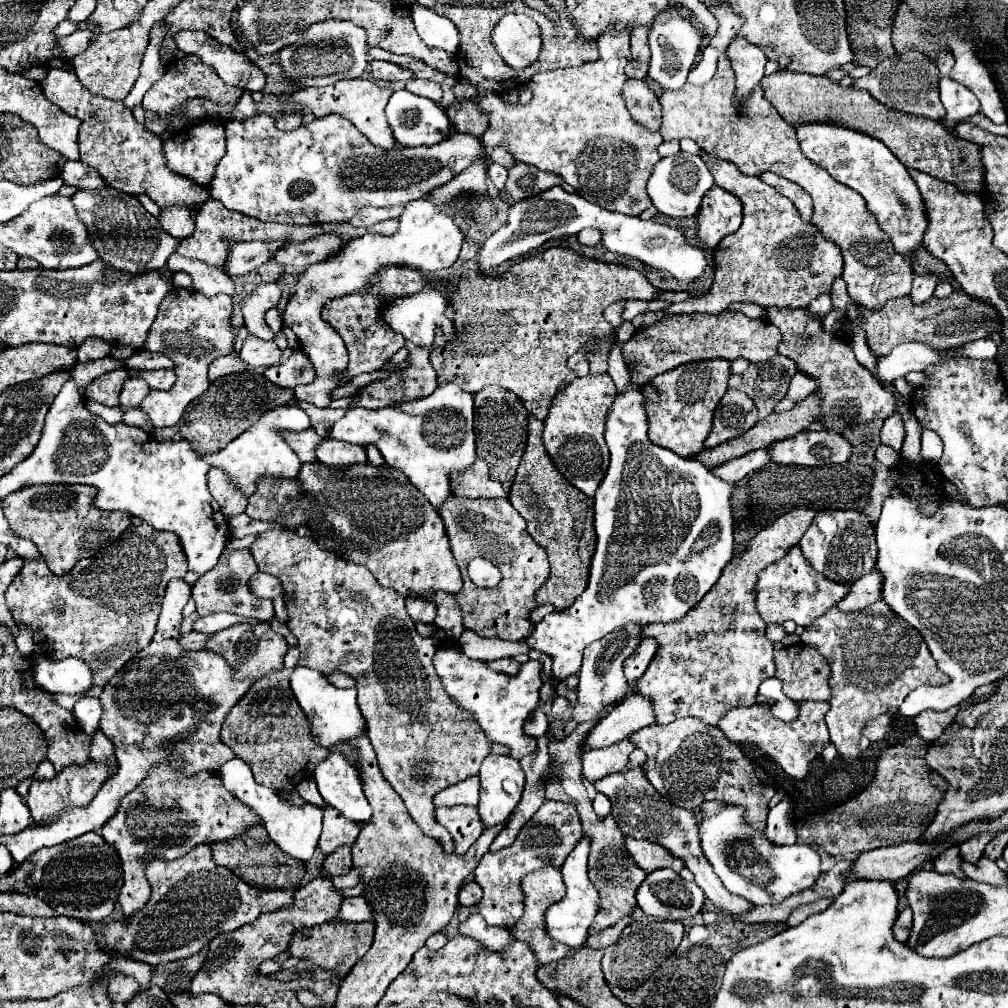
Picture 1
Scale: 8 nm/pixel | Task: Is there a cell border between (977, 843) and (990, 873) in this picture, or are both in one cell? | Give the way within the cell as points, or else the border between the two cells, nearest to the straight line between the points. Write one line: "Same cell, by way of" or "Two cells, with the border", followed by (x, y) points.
Two cells, with the border (962, 860), (969, 861), (971, 864), (976, 864), (983, 857)

